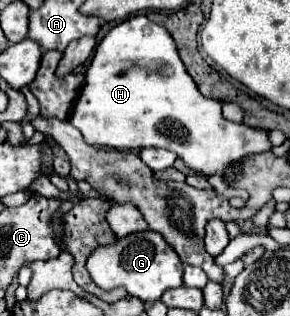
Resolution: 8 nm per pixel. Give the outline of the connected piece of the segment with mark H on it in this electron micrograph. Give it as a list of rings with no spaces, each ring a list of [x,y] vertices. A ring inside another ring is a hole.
[[[133,16],[113,26],[99,42],[95,56],[85,72],[85,82],[79,90],[79,98],[75,100],[73,110],[69,114],[69,122],[75,128],[79,128],[87,144],[95,148],[167,148],[175,152],[191,170],[201,172],[205,176],[223,176],[227,166],[241,160],[243,156],[271,150],[267,132],[249,128],[245,124],[227,122],[221,116],[221,104],[217,100],[205,98],[197,90],[193,78],[187,74],[171,34],[163,26],[151,22],[147,16]]]

